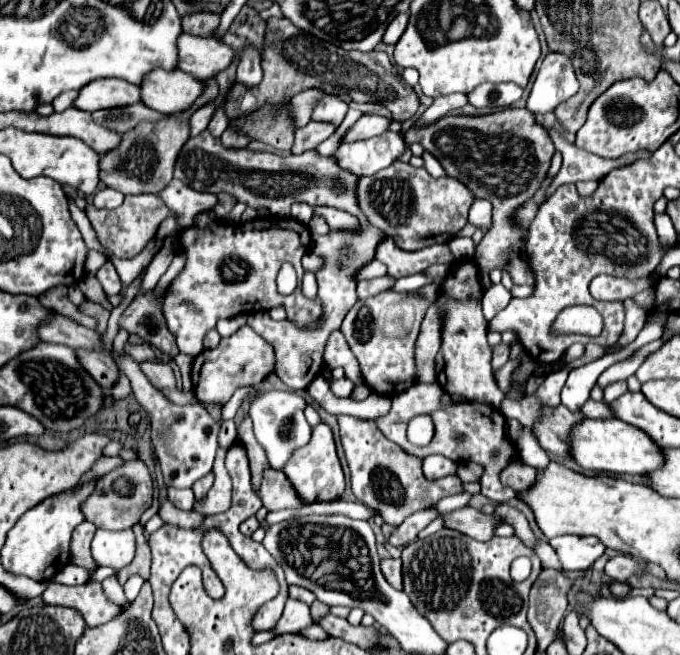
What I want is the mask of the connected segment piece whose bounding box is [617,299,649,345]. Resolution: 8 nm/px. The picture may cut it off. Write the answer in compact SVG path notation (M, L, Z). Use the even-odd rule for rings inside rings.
M625 299L623 303L625 303L625 307L627 307L627 317L625 317L625 331L623 331L621 339L617 341L617 345L627 345L627 343L631 343L631 341L637 337L637 333L641 331L643 323L645 323L645 317L647 317L647 313L649 313L649 309L637 307L637 305L633 303L633 299Z

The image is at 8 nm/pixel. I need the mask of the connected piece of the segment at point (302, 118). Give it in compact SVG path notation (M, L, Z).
M308 89L293 96L291 110L295 127L301 128L310 122L314 107L326 95L321 89Z

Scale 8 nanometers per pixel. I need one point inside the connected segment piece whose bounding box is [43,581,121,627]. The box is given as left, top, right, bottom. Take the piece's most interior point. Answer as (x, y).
(88, 599)

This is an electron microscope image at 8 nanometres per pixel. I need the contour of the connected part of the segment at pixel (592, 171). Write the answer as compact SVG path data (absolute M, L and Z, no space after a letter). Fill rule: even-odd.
M547 127L549 135L553 137L553 143L555 147L561 151L563 155L563 167L561 171L557 173L553 180L553 183L547 190L547 197L549 198L563 183L577 183L577 181L599 181L603 175L607 175L611 169L615 167L621 167L621 165L629 165L633 163L633 159L627 155L627 157L621 157L621 159L603 159L603 157L597 157L589 151L583 151L571 143L567 143L563 137L557 135L555 129Z

